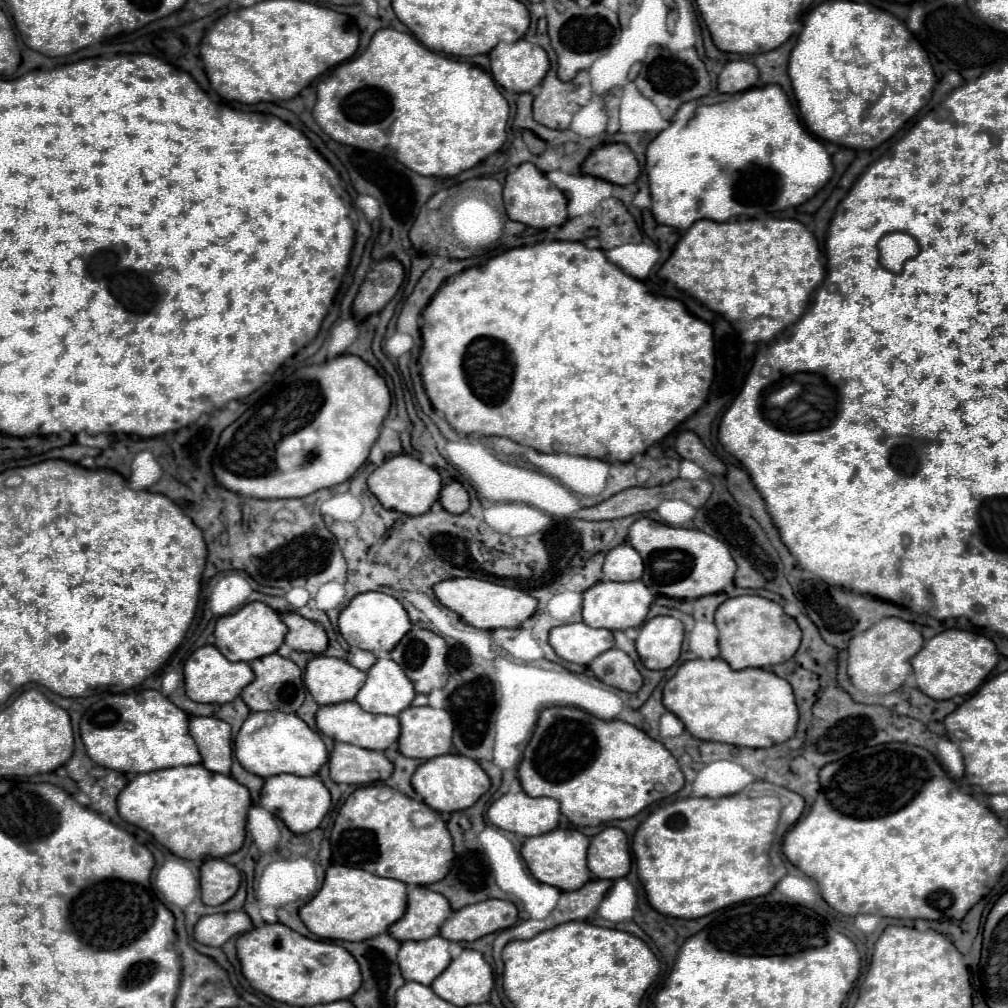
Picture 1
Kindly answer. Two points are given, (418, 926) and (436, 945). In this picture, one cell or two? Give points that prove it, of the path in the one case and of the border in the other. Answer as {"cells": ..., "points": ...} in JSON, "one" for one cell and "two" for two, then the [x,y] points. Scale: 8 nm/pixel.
{"cells":"two","points":[[401,943],[408,941],[428,940],[429,938],[431,938],[431,936],[436,936],[437,934],[439,934]]}

